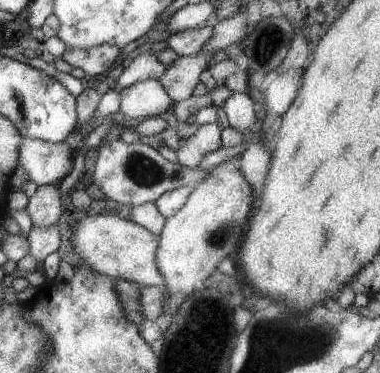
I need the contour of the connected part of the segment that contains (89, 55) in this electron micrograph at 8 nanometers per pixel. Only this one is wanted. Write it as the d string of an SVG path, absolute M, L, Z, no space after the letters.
M100 44L86 49L67 47L60 56L72 68L81 68L89 76L104 76L120 59L118 48Z

